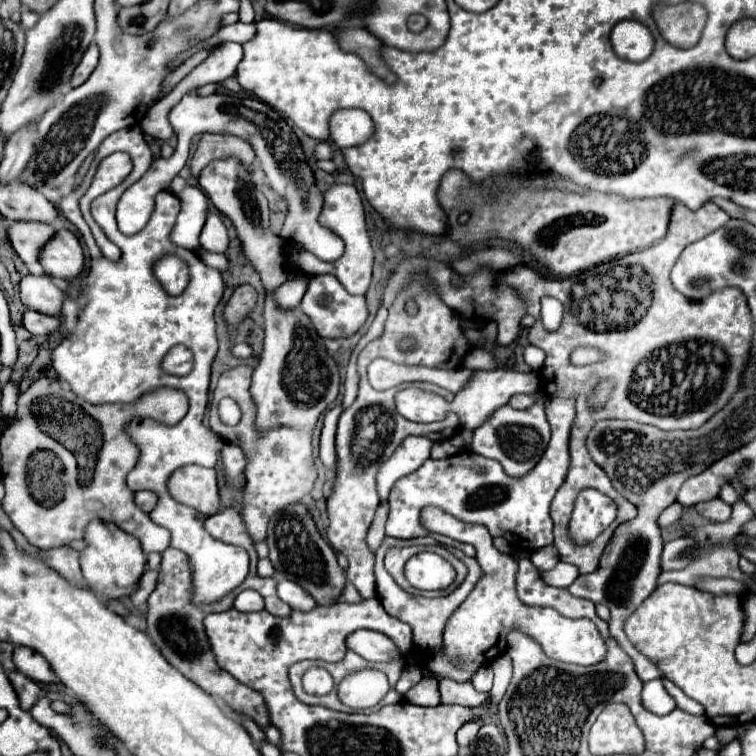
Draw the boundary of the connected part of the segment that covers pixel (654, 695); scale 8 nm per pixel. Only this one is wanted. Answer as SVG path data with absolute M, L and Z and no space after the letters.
M654 679L654 681L644 683L642 705L650 713L670 713L670 711L676 709L676 701L666 693L662 679Z

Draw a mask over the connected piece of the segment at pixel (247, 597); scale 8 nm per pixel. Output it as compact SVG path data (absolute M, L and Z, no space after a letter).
M246 589L242 591L236 601L234 601L234 607L238 611L262 611L264 609L264 599L260 593L256 593L254 589Z

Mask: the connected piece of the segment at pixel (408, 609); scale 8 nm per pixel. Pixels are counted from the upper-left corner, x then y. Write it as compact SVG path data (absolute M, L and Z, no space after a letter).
M386 537L386 539L384 539L384 543L380 545L380 549L376 551L376 569L374 569L374 573L376 573L376 591L378 591L378 599L380 599L382 607L386 609L386 613L392 615L392 617L396 617L396 619L400 619L400 621L404 621L404 623L408 623L408 625L412 627L414 645L416 645L416 649L418 649L420 659L424 661L426 657L430 657L434 651L438 651L438 649L442 647L442 629L444 629L448 617L450 617L452 611L468 597L468 593L474 589L474 585L476 585L478 579L482 577L482 569L480 569L478 561L476 561L474 557L466 557L460 549L448 547L458 559L462 559L462 561L466 563L466 567L468 567L468 577L466 577L466 581L464 581L452 595L442 597L442 599L416 597L416 595L406 593L406 591L392 579L392 575L388 575L388 571L384 569L384 555L386 555L386 551L392 549L392 547L408 547L408 545L424 545L424 539L408 539L408 541L400 541L400 539L392 539L392 537Z

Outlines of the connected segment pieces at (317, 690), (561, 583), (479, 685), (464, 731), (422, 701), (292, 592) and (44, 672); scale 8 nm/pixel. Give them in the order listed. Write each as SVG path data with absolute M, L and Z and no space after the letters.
M312 667L304 673L304 691L310 695L326 695L334 687L332 675L322 667Z
M558 563L558 567L552 571L552 577L550 573L542 573L542 579L546 583L552 583L552 585L558 585L558 587L568 587L576 577L578 577L578 569L574 569L574 565L568 565L568 563Z
M490 665L482 667L476 675L474 675L474 687L478 691L490 691L492 689L492 669Z
M466 723L466 725L458 731L458 745L460 745L460 747L468 747L470 741L476 737L478 729L480 729L480 723Z
M422 679L418 685L414 685L406 695L406 701L414 703L414 705L422 705L422 707L436 707L440 705L440 697L438 697L438 683L432 679Z
M280 581L278 583L278 597L284 603L288 603L292 609L298 609L298 611L310 611L316 605L316 601L294 581Z
M16 647L14 649L14 665L20 673L34 679L36 683L46 683L46 685L58 683L58 677L50 669L50 663L40 653L36 653L28 647Z

